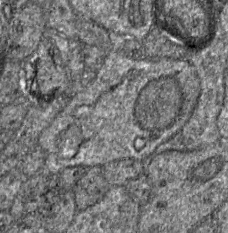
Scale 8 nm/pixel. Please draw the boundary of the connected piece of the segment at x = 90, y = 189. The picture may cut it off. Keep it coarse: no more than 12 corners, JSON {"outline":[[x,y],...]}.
{"outline":[[102,166],[86,168],[73,188],[77,210],[98,202],[110,185]]}

